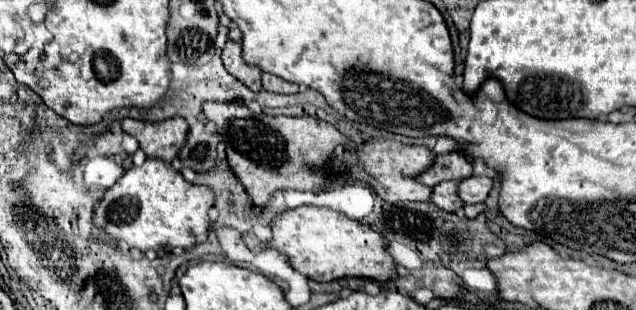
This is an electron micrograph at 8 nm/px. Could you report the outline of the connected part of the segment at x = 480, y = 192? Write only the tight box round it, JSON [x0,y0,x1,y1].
[458,176,492,204]

